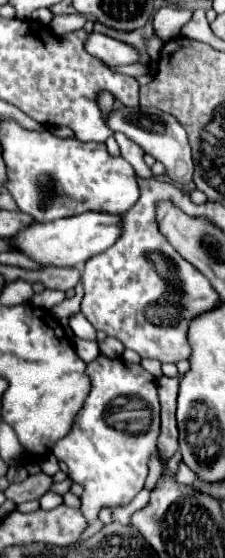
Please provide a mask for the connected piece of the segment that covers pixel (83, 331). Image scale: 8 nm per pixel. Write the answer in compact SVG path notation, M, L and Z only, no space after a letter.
M76 312L70 316L70 328L72 332L78 336L78 338L84 338L84 340L96 340L96 330L88 324L88 320Z

